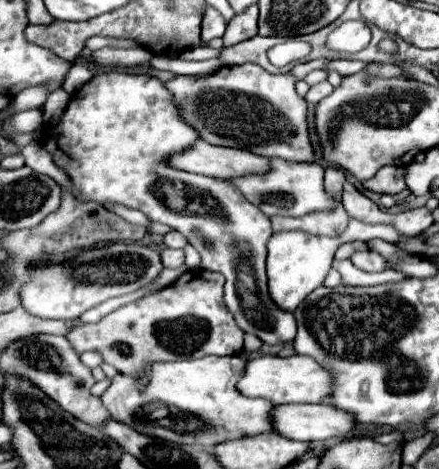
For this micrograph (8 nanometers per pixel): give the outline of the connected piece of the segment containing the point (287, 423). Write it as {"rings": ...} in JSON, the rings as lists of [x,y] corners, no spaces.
{"rings":[[[277,405],[271,409],[271,427],[293,441],[317,441],[345,435],[353,427],[349,413],[331,405]]]}

